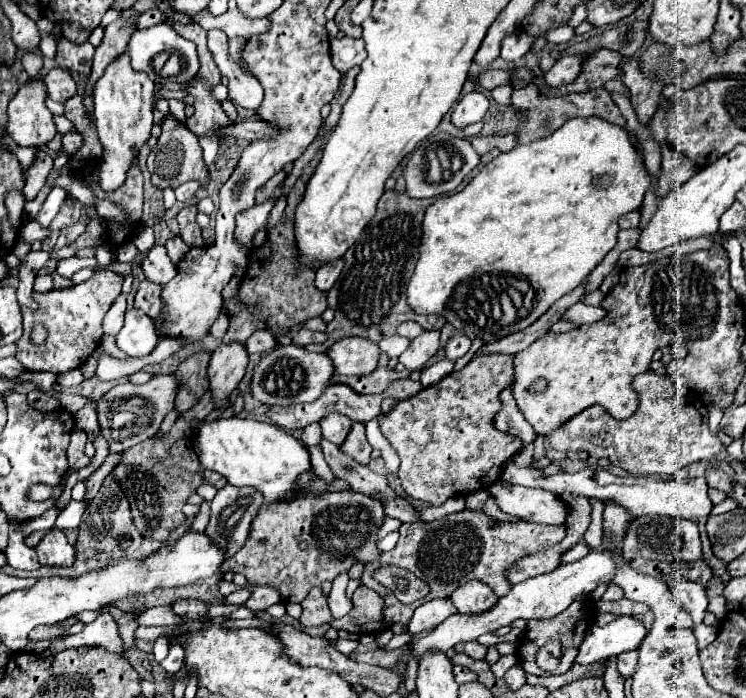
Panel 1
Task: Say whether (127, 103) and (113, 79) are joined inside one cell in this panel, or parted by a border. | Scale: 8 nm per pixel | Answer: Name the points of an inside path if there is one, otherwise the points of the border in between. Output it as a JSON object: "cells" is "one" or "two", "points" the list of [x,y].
{"cells":"one","points":[[124,105]]}

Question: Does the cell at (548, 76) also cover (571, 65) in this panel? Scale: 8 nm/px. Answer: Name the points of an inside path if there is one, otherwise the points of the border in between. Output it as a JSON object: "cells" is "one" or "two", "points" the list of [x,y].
{"cells":"one","points":[[562,73]]}

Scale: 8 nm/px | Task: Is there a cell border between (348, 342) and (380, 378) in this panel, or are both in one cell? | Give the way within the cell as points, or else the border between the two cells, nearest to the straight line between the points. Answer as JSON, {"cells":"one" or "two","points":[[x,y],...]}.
{"cells":"two","points":[[334,374],[340,376],[362,377],[363,375],[373,373],[373,371],[375,371],[375,369],[377,368]]}

